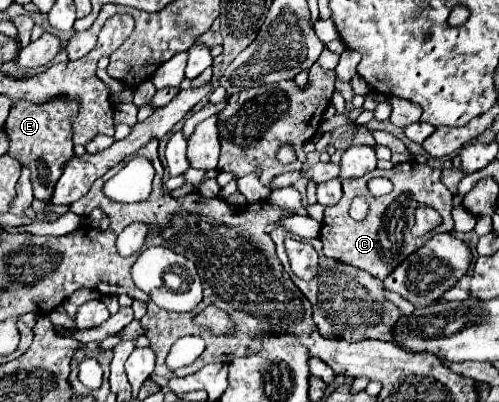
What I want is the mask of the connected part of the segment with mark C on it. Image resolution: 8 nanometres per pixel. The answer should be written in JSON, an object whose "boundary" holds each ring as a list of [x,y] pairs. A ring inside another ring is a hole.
{"boundary":[[[405,162],[397,164],[391,170],[379,170],[375,168],[373,172],[367,172],[365,176],[359,178],[347,178],[343,180],[343,198],[339,204],[325,206],[325,218],[323,218],[323,228],[321,228],[321,242],[323,242],[323,254],[327,258],[337,258],[345,264],[353,264],[377,280],[383,280],[405,256],[413,254],[425,240],[429,240],[431,234],[425,236],[413,236],[413,220],[415,220],[415,210],[419,206],[429,206],[435,208],[441,214],[441,232],[451,232],[453,230],[453,220],[451,220],[451,210],[453,210],[453,194],[447,190],[447,186],[441,182],[441,170],[439,168],[429,168],[419,162]],[[373,176],[387,176],[393,182],[393,192],[381,198],[373,198],[367,190],[367,180]],[[355,196],[361,196],[369,204],[367,218],[357,222],[349,216],[349,206]]]}

